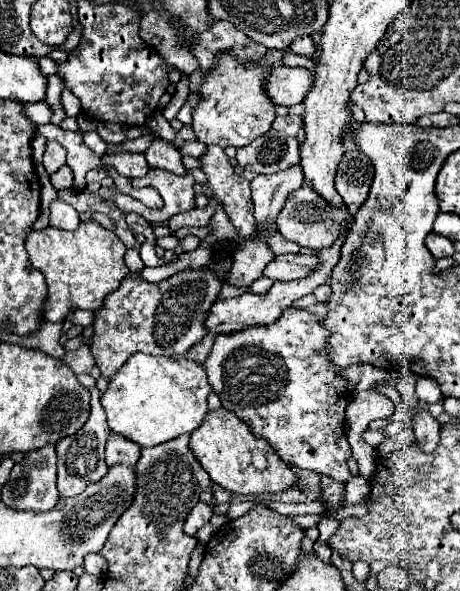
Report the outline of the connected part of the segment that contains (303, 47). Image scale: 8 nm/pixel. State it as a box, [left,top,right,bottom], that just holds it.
[290,36,316,56]

